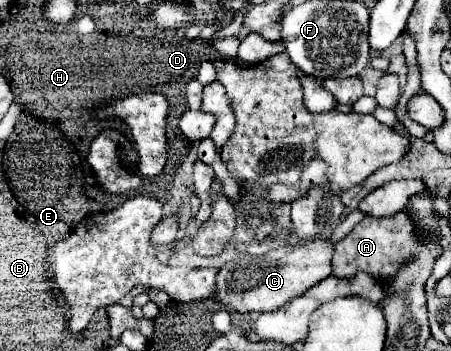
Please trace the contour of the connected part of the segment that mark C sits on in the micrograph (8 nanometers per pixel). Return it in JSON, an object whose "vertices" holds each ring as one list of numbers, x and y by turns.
{"vertices":[[314,239,304,245,282,245,264,255,242,255,220,269,214,297,240,313,276,311,318,281,332,275,332,255,334,247,330,239]]}

